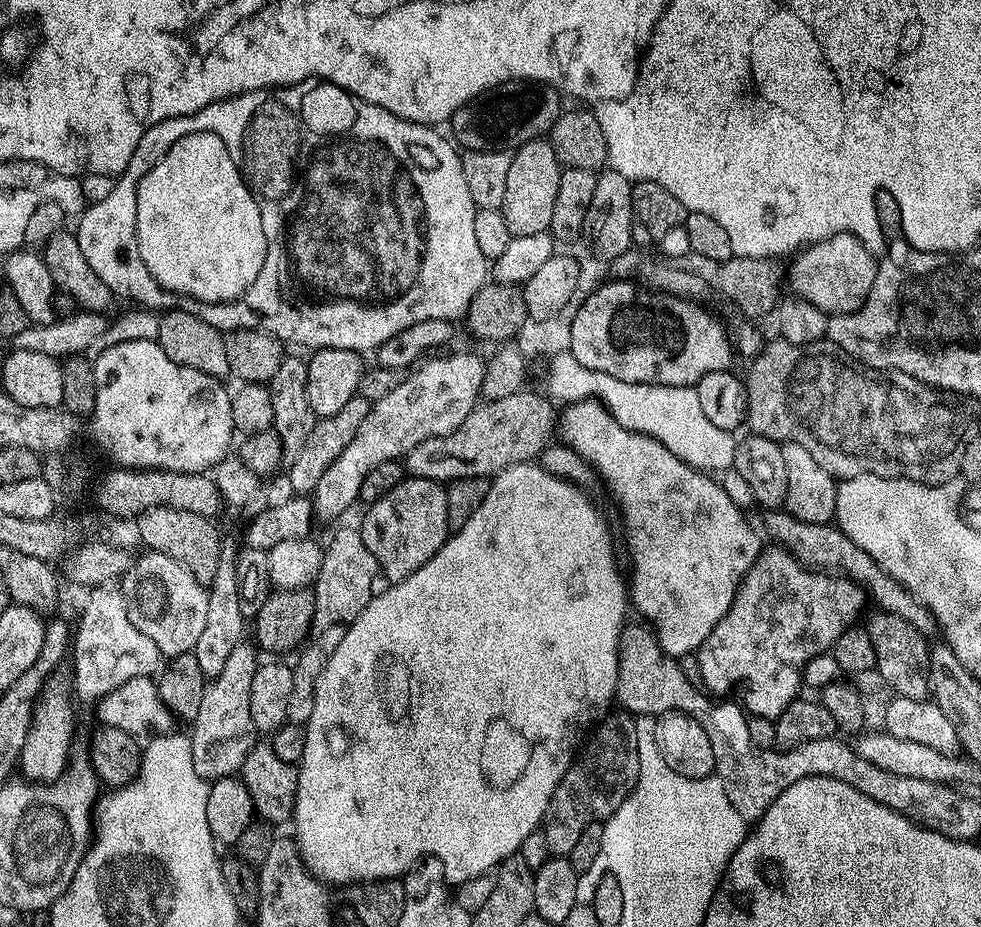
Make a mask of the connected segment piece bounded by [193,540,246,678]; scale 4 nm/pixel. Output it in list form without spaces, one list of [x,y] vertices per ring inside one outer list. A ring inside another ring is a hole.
[[[228,540],[220,545],[217,573],[208,585],[205,627],[201,637],[195,643],[193,652],[198,659],[198,666],[202,668],[205,677],[211,678],[221,672],[234,646],[243,639],[246,618],[242,614],[241,598],[238,597],[237,584],[237,554],[239,545]]]

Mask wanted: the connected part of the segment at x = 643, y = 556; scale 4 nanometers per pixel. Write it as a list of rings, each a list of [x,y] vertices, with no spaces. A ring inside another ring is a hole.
[[[595,398],[569,403],[559,413],[558,436],[564,445],[572,448],[587,464],[592,466],[597,477],[602,481],[602,484],[608,487],[609,494],[616,499],[616,504],[620,507],[620,516],[624,519],[624,536],[628,539],[628,552],[632,555],[632,576],[630,572],[631,607],[635,611],[637,608],[645,616],[643,619],[656,633],[656,640],[662,646],[665,654],[673,658],[688,655],[688,657],[691,657],[702,646],[702,642],[706,642],[706,638],[710,638],[710,630],[714,630],[714,626],[718,626],[718,622],[722,622],[726,610],[730,610],[730,606],[736,597],[736,591],[740,589],[740,584],[744,581],[745,574],[750,570],[750,566],[754,566],[754,562],[761,554],[761,533],[757,529],[757,533],[752,529],[751,522],[744,517],[747,516],[745,509],[734,506],[734,502],[730,502],[730,494],[726,494],[726,490],[720,485],[719,479],[713,478],[709,473],[701,472],[699,468],[692,468],[686,462],[682,462],[682,458],[672,454],[662,442],[658,442],[653,436],[647,436],[634,430],[626,430],[626,426],[618,423],[603,403]]]

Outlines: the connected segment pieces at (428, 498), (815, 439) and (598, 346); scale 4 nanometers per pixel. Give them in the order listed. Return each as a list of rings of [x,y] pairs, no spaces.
[[[417,476],[400,481],[390,494],[367,505],[364,521],[358,524],[366,550],[374,554],[380,572],[389,582],[404,580],[418,570],[445,544],[450,535],[446,518],[446,487],[441,481]]]
[[[775,338],[763,345],[760,351],[756,353],[751,361],[752,369],[746,375],[746,387],[748,389],[748,419],[747,427],[757,436],[765,436],[780,444],[797,444],[803,446],[814,458],[814,462],[818,462],[818,466],[822,466],[822,470],[826,470],[834,478],[843,478],[849,480],[855,476],[862,474],[875,474],[876,476],[891,476],[902,480],[916,480],[920,484],[944,484],[948,480],[957,479],[962,472],[962,460],[958,455],[958,449],[961,447],[960,435],[963,434],[964,428],[960,425],[960,416],[948,404],[940,401],[941,393],[933,390],[919,382],[913,383],[912,392],[908,388],[892,388],[888,389],[880,380],[875,380],[867,371],[859,372],[855,368],[857,365],[841,350],[841,348],[833,344],[831,340],[825,338],[823,340],[815,340],[813,344],[792,344],[783,338]]]
[[[624,278],[604,282],[582,302],[570,329],[571,353],[592,371],[610,374],[622,382],[657,384],[658,386],[686,386],[691,388],[706,374],[714,370],[729,370],[732,365],[734,344],[728,341],[724,324],[712,312],[703,308],[703,303],[686,296],[672,296],[668,292],[639,288]]]

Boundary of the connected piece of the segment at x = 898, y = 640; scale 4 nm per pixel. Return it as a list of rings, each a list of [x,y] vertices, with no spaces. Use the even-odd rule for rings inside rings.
[[[883,610],[873,613],[866,621],[866,627],[870,642],[874,644],[875,671],[880,672],[881,678],[893,688],[891,691],[895,695],[918,700],[929,699],[929,641],[920,635],[918,629],[910,626],[906,618],[898,618],[892,612]]]

